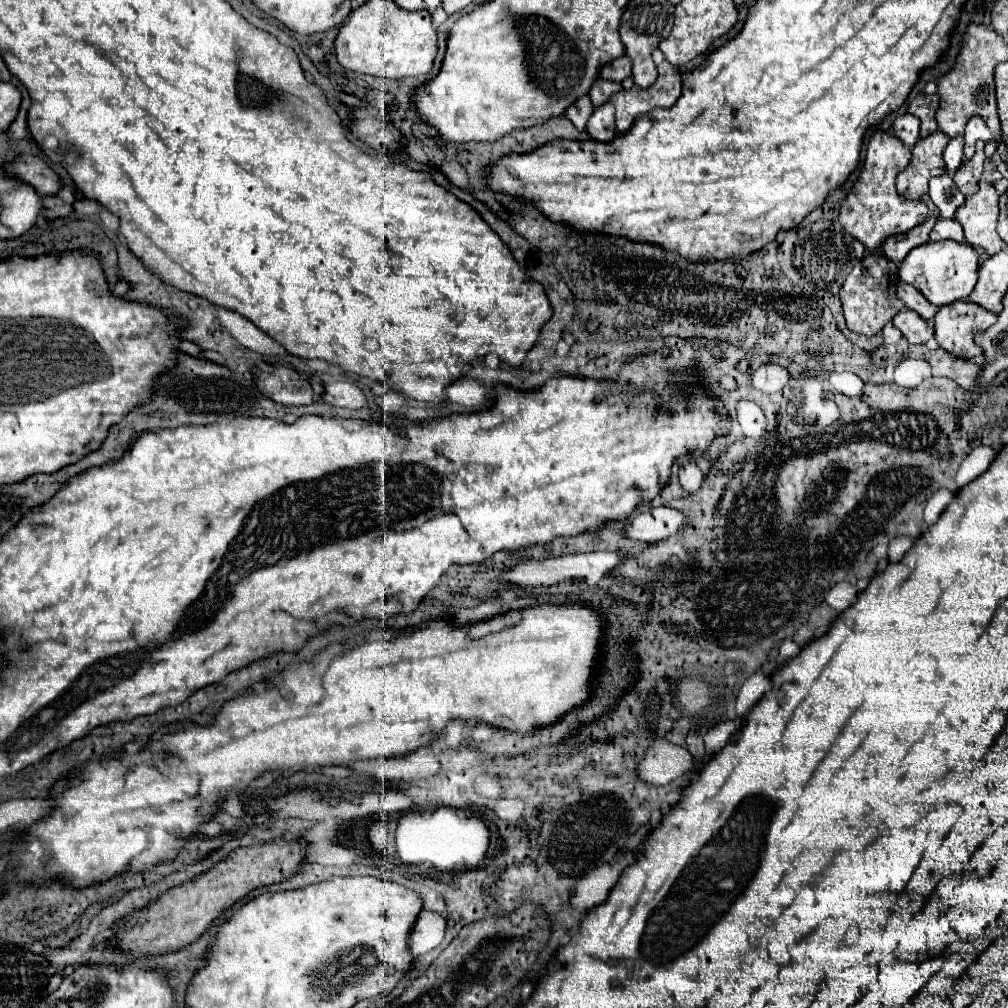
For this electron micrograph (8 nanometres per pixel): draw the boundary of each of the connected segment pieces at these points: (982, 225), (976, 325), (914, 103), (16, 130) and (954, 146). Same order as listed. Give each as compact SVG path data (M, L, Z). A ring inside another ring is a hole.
M983 180L979 182L979 190L955 212L955 220L965 230L965 242L971 246L983 246L989 254L997 254L1003 248L1003 240L995 230L997 218L997 192L993 184Z
M953 302L939 308L939 312L935 314L935 338L947 352L963 360L971 360L983 354L983 348L975 344L975 336L993 326L997 318L997 314L975 302Z
M919 94L911 100L909 104L909 114L917 116L921 120L921 138L937 132L937 122L935 122L935 110L939 108L939 96L937 94Z
M12 77L12 83L19 89L22 94L22 103L17 117L8 129L8 136L13 140L24 139L27 134L27 114L32 104L32 100L28 94L26 88L19 82L18 79Z
M955 136L949 140L945 152L943 152L943 160L947 164L947 174L955 174L955 170L961 166L963 160L963 136Z

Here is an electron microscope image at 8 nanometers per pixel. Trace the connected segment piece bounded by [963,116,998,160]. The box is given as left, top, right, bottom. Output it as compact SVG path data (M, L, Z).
M973 116L969 122L967 122L967 128L965 128L965 158L969 160L975 152L975 142L982 140L984 142L997 142L998 139L991 134L991 130L987 128L985 120L981 120L979 116Z

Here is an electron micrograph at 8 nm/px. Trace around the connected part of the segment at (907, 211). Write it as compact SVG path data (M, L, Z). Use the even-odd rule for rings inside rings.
M887 132L873 134L867 146L867 158L863 162L861 174L857 176L853 188L841 200L839 208L841 226L859 242L863 242L869 250L881 246L887 236L909 232L911 228L927 220L927 206L923 202L901 200L895 190L895 178L909 164L909 160L911 150L905 144L901 144L897 136L891 136Z

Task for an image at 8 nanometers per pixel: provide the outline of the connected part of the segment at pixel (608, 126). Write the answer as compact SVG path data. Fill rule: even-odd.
M611 102L603 104L593 112L593 116L587 122L587 132L591 134L593 140L599 140L599 142L611 142L617 136L615 108Z

